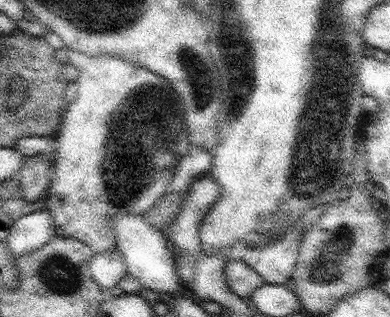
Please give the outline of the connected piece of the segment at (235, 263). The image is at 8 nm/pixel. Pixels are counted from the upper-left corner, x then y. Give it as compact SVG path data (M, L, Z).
M229 260L229 264L225 266L225 278L229 288L241 296L243 300L249 300L251 294L255 290L259 290L261 286L265 286L267 282L253 270L249 268L243 260Z

